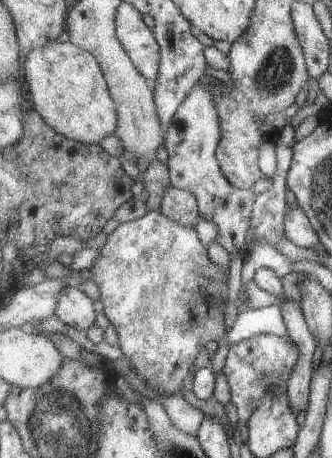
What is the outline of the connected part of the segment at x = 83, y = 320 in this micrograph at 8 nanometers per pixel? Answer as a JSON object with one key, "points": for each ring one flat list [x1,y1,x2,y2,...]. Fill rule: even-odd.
{"points":[[67,286,59,296,55,314,68,326,87,331,97,320,97,310,93,301,77,286]]}

